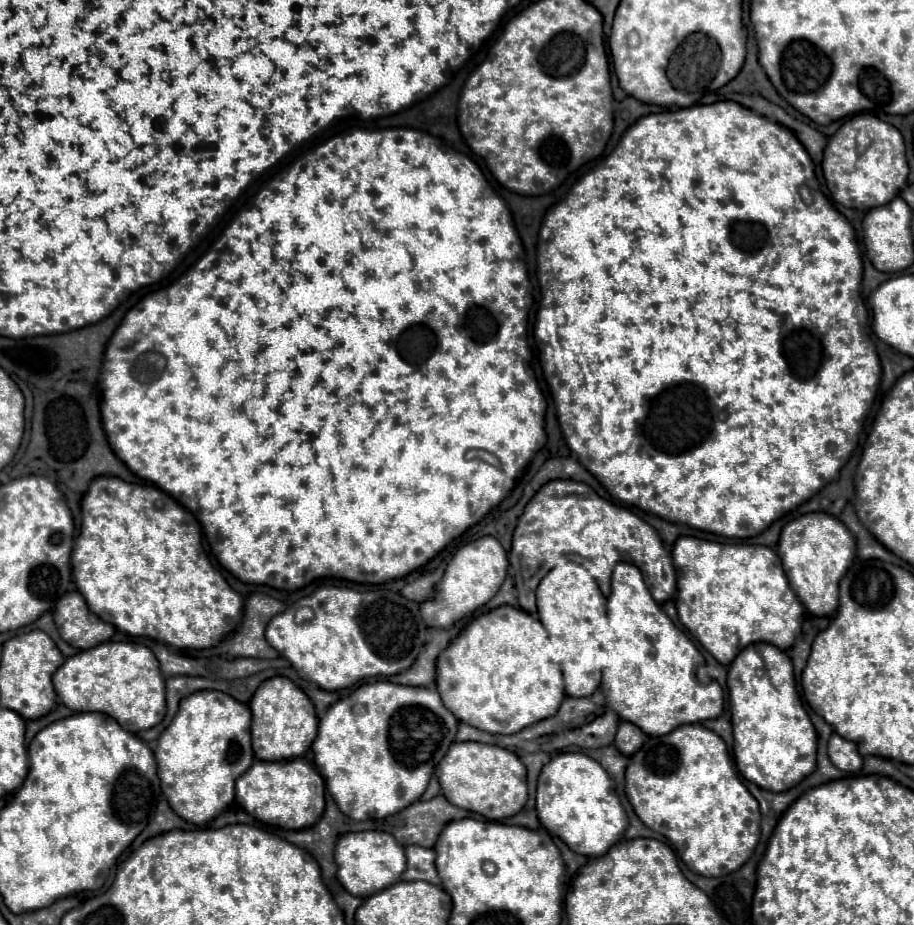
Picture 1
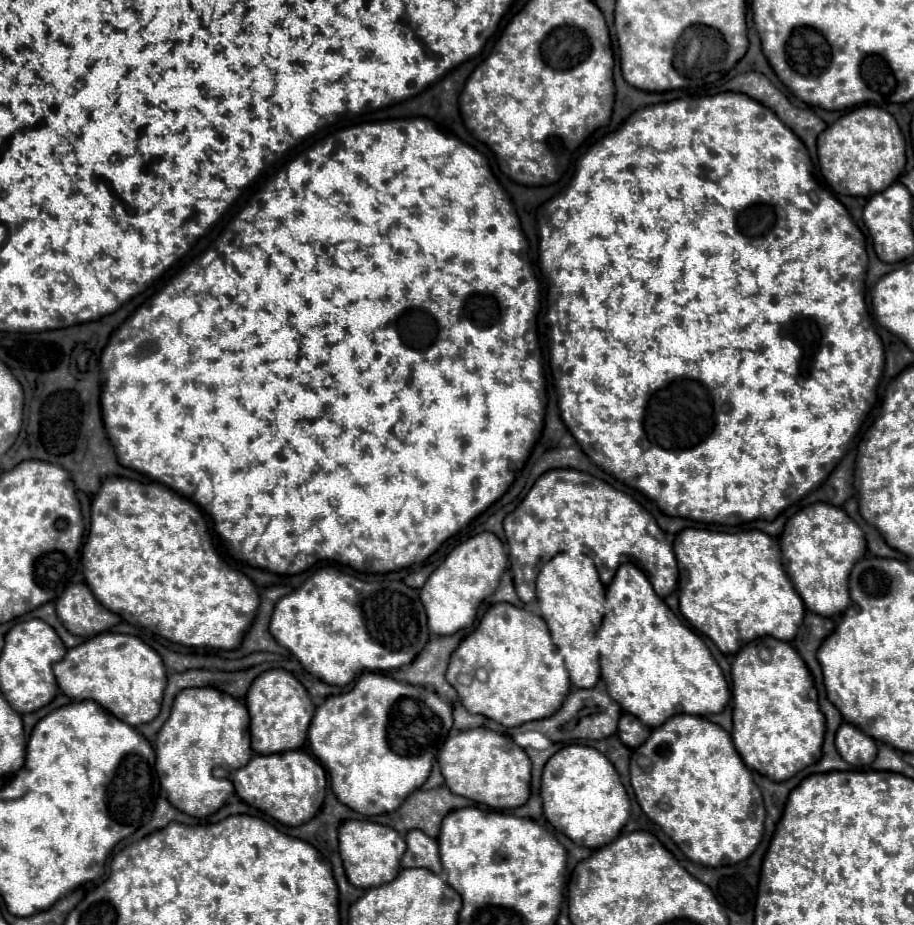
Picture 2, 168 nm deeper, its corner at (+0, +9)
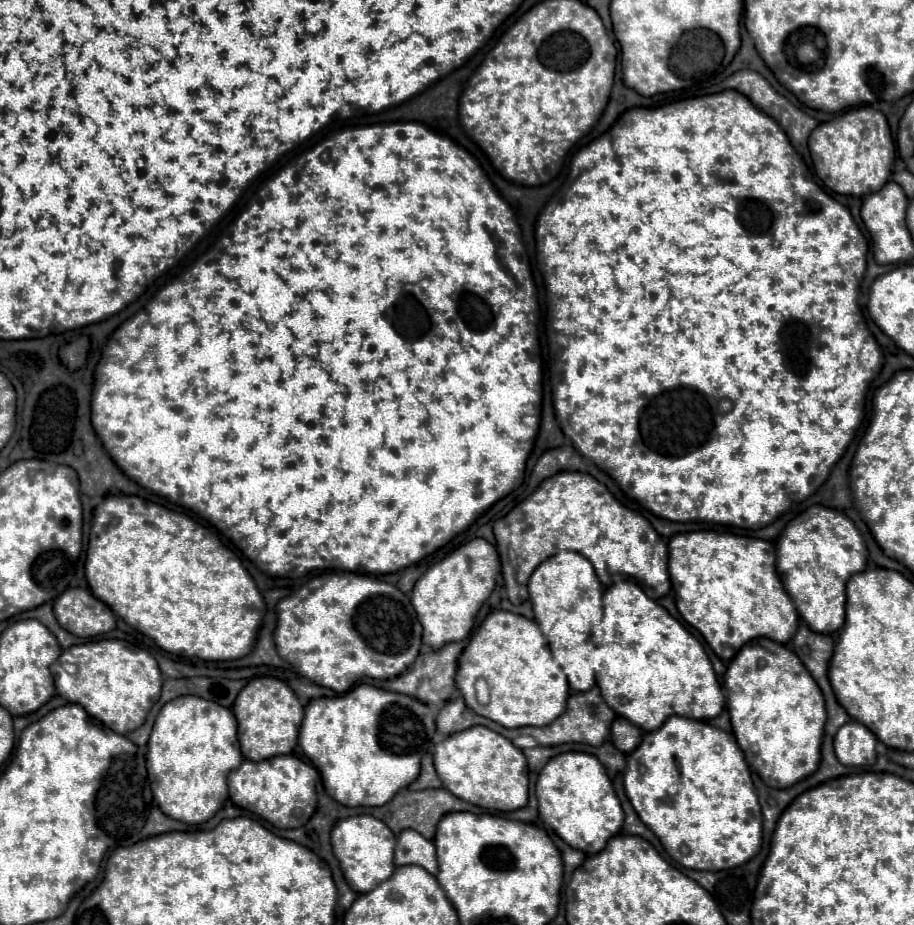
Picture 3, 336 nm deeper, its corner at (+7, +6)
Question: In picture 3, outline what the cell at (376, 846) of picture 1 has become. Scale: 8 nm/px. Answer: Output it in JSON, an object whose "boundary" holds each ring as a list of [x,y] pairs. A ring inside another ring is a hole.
{"boundary":[[[354,815],[338,821],[332,829],[332,851],[340,861],[342,873],[356,893],[368,893],[386,881],[396,865],[394,865],[394,847],[396,835],[376,817],[372,815]]]}

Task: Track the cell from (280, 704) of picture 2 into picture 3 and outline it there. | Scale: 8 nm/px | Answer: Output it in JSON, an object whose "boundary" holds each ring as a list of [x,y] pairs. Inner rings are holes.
{"boundary":[[[256,677],[248,681],[248,685],[238,693],[232,711],[238,721],[238,741],[244,759],[264,761],[276,755],[288,755],[296,747],[304,707],[286,683],[274,677]]]}

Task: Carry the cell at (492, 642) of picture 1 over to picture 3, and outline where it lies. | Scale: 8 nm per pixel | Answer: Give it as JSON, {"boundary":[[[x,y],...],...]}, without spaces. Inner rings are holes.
{"boundary":[[[502,609],[484,619],[462,651],[456,687],[470,709],[510,729],[552,723],[564,713],[570,695],[566,675],[554,661],[540,627],[532,619]]]}

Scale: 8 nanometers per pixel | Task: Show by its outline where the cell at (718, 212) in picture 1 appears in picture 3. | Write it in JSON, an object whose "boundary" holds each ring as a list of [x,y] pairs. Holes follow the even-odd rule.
{"boundary":[[[720,91],[714,95],[676,101],[664,105],[664,107],[658,107],[658,109],[636,107],[636,109],[626,111],[614,123],[614,127],[610,131],[606,131],[600,139],[592,141],[588,147],[584,147],[578,153],[578,157],[572,159],[568,187],[566,187],[564,197],[560,199],[560,203],[548,203],[542,211],[542,215],[538,217],[538,223],[536,223],[538,269],[542,271],[544,281],[546,281],[546,291],[548,291],[547,337],[551,354],[555,354],[552,359],[552,387],[556,387],[554,389],[556,419],[558,419],[564,435],[568,435],[574,441],[574,445],[586,459],[594,461],[606,473],[610,471],[610,477],[620,485],[620,489],[630,499],[636,499],[642,505],[646,503],[646,507],[662,519],[668,519],[668,521],[712,521],[712,523],[724,523],[724,525],[734,525],[734,527],[742,527],[742,529],[762,529],[762,527],[770,525],[776,517],[786,513],[794,503],[808,499],[828,479],[830,469],[842,457],[844,449],[850,445],[855,431],[860,428],[863,421],[866,421],[867,415],[864,410],[866,391],[868,391],[870,381],[878,375],[878,371],[882,367],[880,347],[878,347],[876,339],[870,335],[870,331],[862,319],[860,307],[858,307],[858,285],[860,285],[860,279],[866,269],[868,243],[864,241],[864,235],[858,229],[858,225],[854,223],[850,211],[842,203],[832,199],[828,193],[824,193],[824,189],[814,179],[811,179],[810,175],[806,175],[806,170],[805,163],[796,153],[796,149],[790,145],[786,133],[780,129],[780,125],[776,121],[772,121],[772,117],[768,117],[764,111],[756,109],[742,93]],[[722,399],[728,399],[732,403],[732,409],[726,413],[720,411]]]}

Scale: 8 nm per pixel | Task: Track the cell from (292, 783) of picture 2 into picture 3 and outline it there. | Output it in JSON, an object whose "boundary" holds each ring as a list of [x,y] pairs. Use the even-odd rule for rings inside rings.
{"boundary":[[[278,755],[266,761],[244,761],[236,771],[228,775],[228,789],[230,789],[230,799],[242,807],[248,809],[274,827],[280,829],[292,829],[292,827],[302,827],[314,813],[316,805],[316,781],[318,781],[318,771],[304,763],[302,759],[294,755]]]}

